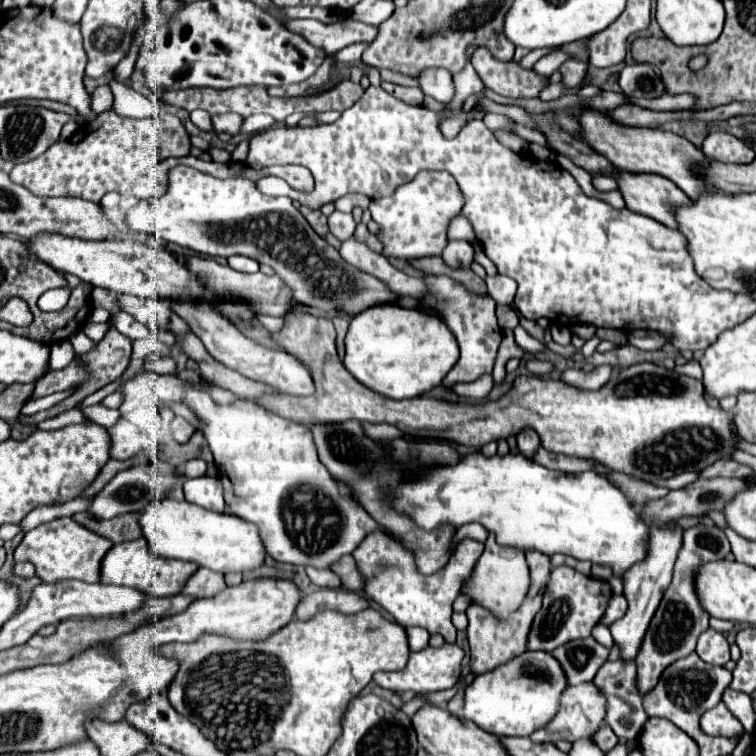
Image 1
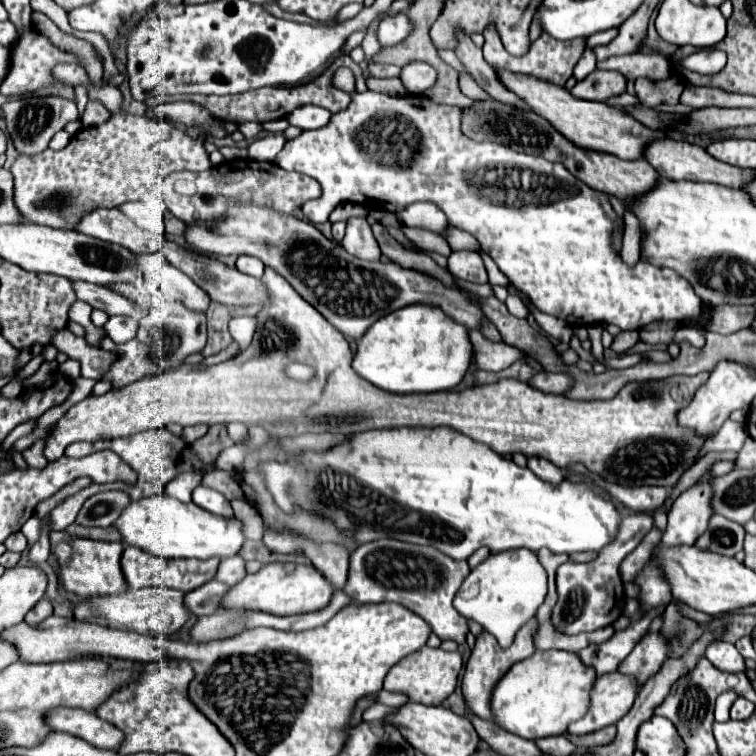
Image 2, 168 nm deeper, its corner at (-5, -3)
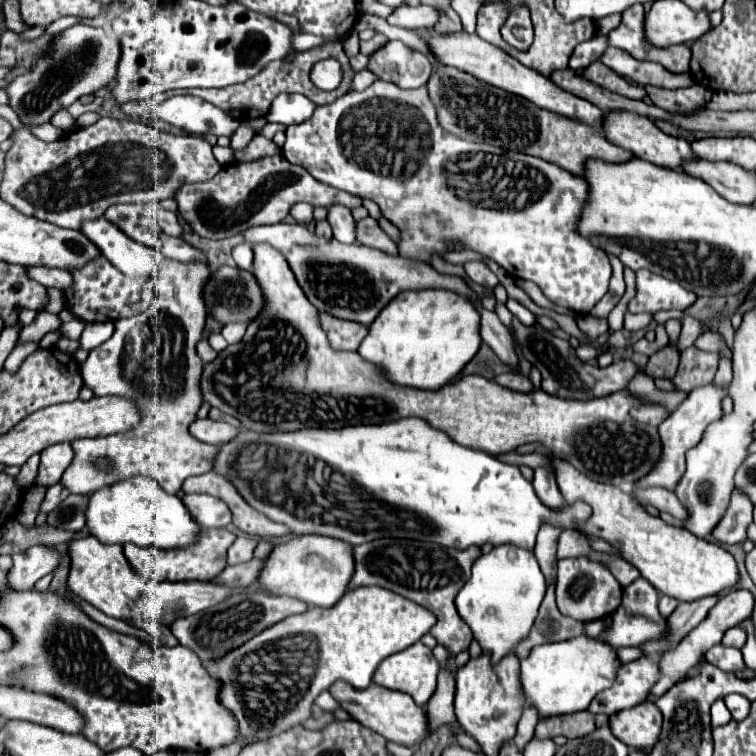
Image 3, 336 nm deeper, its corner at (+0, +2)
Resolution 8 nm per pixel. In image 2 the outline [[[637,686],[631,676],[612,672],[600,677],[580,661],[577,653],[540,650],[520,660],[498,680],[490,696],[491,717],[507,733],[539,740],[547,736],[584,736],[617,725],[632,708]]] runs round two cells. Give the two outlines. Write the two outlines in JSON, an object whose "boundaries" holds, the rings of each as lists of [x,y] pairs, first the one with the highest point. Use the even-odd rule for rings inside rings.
{"boundaries":[[[[540,650],[520,660],[498,680],[490,696],[491,717],[507,733],[539,740],[564,735],[571,722],[579,720],[588,710],[589,693],[596,673],[580,661],[577,653],[566,650]]],[[[620,672],[596,677],[589,693],[588,710],[582,718],[569,724],[564,736],[584,736],[606,726],[617,725],[632,708],[637,691],[635,680]]]]}

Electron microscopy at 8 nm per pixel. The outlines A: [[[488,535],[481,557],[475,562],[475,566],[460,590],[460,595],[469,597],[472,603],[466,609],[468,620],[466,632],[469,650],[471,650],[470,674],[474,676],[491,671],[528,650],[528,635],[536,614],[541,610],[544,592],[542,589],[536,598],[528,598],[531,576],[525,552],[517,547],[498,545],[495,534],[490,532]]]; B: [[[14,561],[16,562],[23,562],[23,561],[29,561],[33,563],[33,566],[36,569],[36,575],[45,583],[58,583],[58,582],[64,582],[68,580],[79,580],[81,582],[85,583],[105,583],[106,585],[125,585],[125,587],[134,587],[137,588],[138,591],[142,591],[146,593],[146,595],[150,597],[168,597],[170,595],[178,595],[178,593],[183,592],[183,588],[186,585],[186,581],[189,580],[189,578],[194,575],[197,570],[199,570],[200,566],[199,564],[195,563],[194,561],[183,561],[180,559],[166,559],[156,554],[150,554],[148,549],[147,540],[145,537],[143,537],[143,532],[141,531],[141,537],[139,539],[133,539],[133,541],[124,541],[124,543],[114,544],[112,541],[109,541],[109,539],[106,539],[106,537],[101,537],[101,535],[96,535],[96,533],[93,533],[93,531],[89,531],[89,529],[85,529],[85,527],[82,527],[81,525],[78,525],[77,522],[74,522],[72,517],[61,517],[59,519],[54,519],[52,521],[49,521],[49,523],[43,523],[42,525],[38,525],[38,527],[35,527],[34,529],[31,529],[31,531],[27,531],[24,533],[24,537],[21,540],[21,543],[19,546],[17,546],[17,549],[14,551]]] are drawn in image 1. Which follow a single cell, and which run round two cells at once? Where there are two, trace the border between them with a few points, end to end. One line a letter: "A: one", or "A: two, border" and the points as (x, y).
A: two, border (527, 598), (503, 619), (494, 617), (482, 606), (472, 604)
B: two, border (113, 543), (104, 554), (100, 565), (101, 581)

